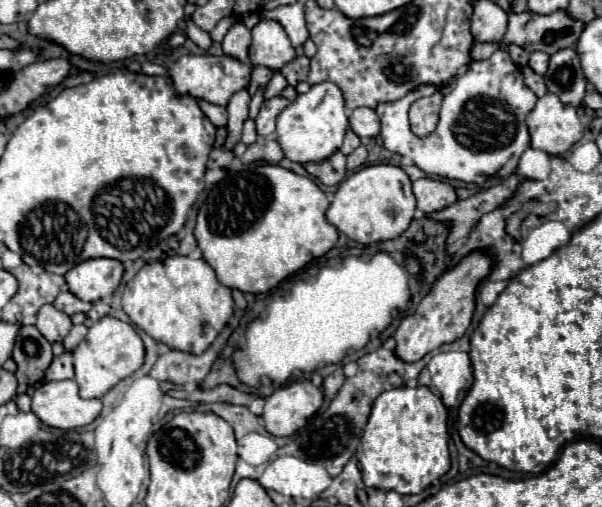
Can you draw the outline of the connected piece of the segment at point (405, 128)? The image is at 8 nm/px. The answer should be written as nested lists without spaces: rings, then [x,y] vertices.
[[[496,51],[490,59],[470,63],[470,69],[444,97],[438,127],[434,133],[420,139],[410,131],[408,109],[416,99],[420,99],[420,92],[423,98],[436,91],[433,85],[422,85],[394,103],[378,105],[376,113],[382,123],[380,135],[384,147],[392,153],[400,153],[402,157],[410,157],[428,175],[440,175],[444,179],[484,183],[486,179],[496,177],[504,167],[506,173],[514,173],[522,151],[530,147],[530,135],[524,119],[534,109],[536,95],[524,85],[522,73],[510,59],[508,51]]]

